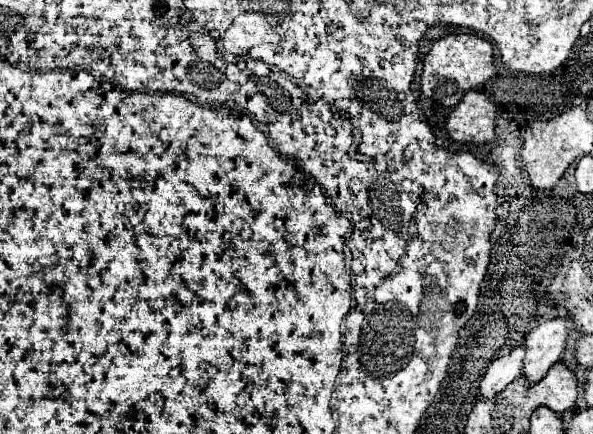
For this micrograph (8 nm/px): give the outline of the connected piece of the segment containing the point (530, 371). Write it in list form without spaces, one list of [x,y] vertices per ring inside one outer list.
[[[568,313],[564,317],[556,317],[538,325],[526,337],[528,351],[524,357],[524,377],[530,383],[538,383],[544,377],[544,373],[548,373],[548,369],[560,359],[570,329],[574,329],[574,319]]]

